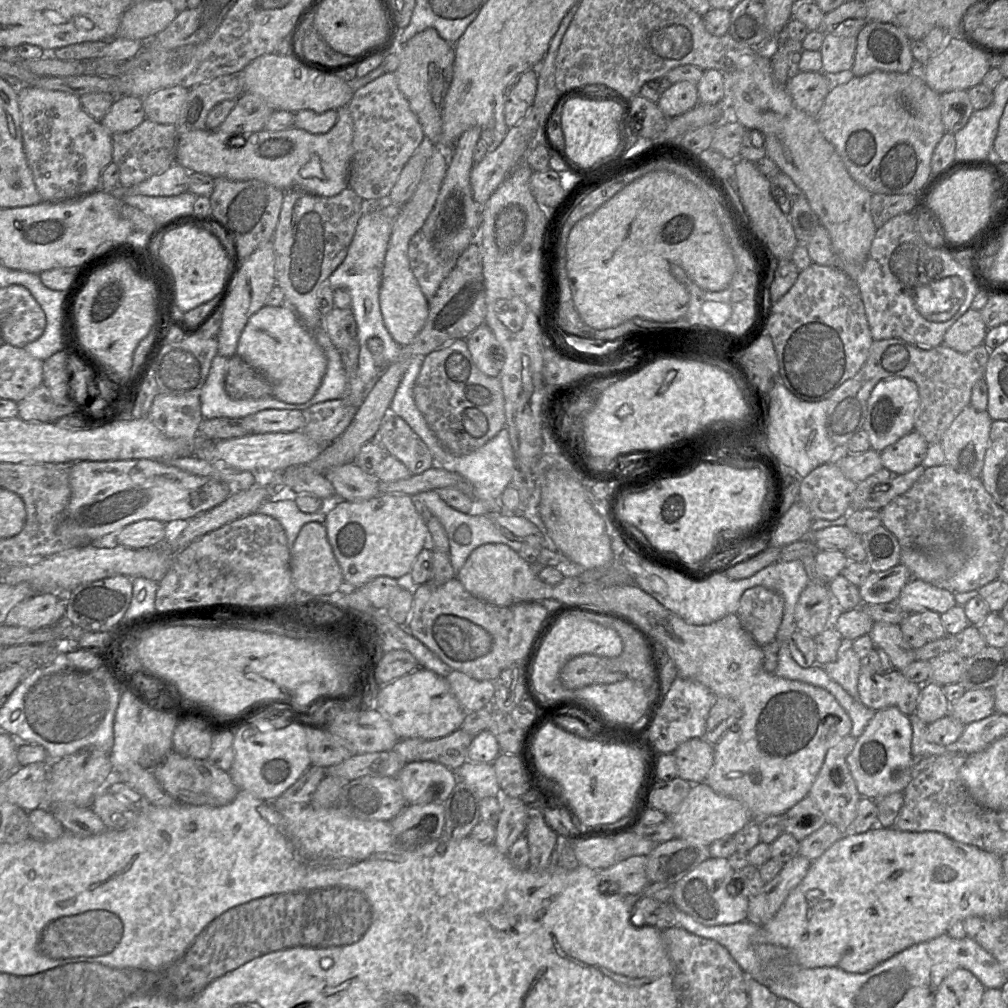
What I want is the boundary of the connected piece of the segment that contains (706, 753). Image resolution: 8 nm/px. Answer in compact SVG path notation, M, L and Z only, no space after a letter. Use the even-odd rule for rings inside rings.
M692 738L681 743L673 752L678 777L691 785L705 782L714 762L714 745L703 738Z

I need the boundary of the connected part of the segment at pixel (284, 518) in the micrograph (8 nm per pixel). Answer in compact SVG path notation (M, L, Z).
M292 495L271 496L256 513L269 515L280 522L287 536L290 550L305 524L310 522L324 524L326 520L326 508L315 513L304 513L299 510Z

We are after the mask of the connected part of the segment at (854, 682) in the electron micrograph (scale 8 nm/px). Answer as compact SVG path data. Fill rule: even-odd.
M845 643L836 659L822 667L833 681L851 697L858 699L858 678L863 663L850 644Z

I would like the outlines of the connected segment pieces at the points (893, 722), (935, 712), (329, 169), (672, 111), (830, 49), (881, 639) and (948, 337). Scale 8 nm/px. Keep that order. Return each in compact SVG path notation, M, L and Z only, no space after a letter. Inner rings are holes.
M896 707L875 712L846 758L861 797L878 800L888 794L904 791L913 779L910 768L911 741L912 727L909 716Z
M934 682L924 683L914 714L924 723L930 724L949 714L949 711L950 703L942 691L942 686Z
M345 106L338 109L338 121L336 125L329 132L325 134L311 134L305 130L298 129L296 127L290 128L288 130L276 131L276 132L271 132L263 129L261 131L252 132L246 135L245 134L231 135L229 133L221 132L218 130L210 130L207 128L190 130L188 132L178 135L176 150L175 150L175 161L179 163L181 166L183 166L185 169L187 169L189 172L198 172L198 173L207 174L213 178L224 177L230 180L237 180L237 181L260 180L283 191L289 189L299 189L304 192L321 196L321 197L333 197L340 194L343 190L345 190L348 187L350 162L353 154L352 141L353 141L353 120L348 106ZM315 156L319 158L321 163L321 168L323 173L322 179L317 177L308 177L308 175L305 175L304 173L305 165Z
M680 81L672 84L663 92L657 102L659 109L666 117L682 115L697 104L697 85L689 81Z
M825 33L820 48L822 72L828 76L834 76L837 73L851 70L854 64L856 46L857 37Z
M874 622L868 635L875 647L886 652L895 670L901 671L915 661L915 649L905 640L899 625Z
M970 308L946 331L941 345L968 353L984 344L987 331L980 311Z

